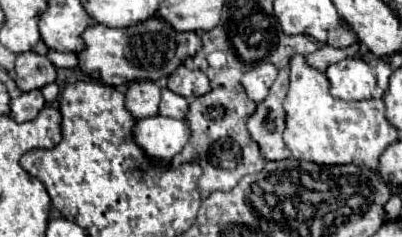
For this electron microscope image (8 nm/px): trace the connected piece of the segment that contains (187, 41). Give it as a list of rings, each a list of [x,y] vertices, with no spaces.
[[[158,17],[124,29],[92,25],[88,27],[88,31],[84,31],[84,41],[88,43],[88,47],[78,55],[80,69],[86,75],[96,77],[102,83],[114,87],[124,85],[128,81],[156,81],[158,77],[170,75],[176,67],[184,65],[186,59],[194,57],[202,49],[202,39],[196,33],[180,33]]]

